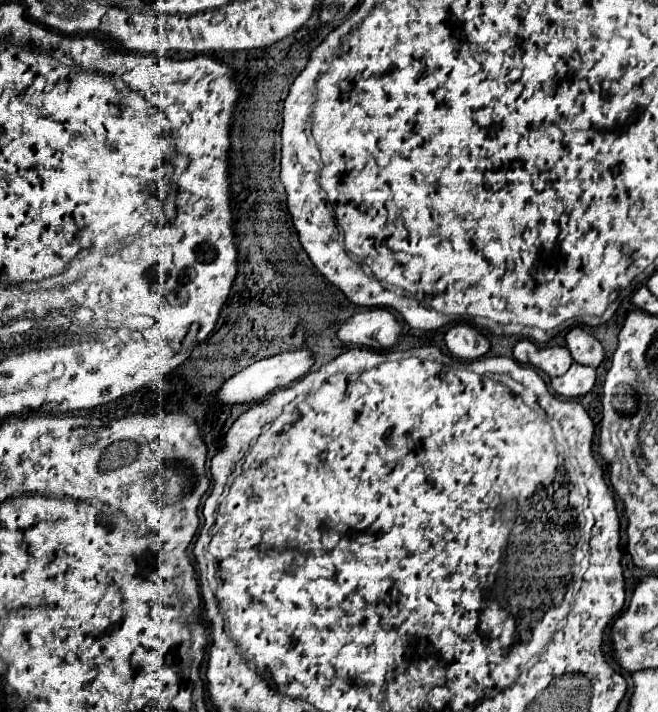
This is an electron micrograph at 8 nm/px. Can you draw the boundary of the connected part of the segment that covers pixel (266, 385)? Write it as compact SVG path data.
M292 351L292 353L280 353L262 361L252 363L250 367L246 367L244 371L236 373L234 377L230 377L228 381L224 381L224 385L218 389L214 401L222 403L222 405L236 405L236 403L252 403L252 401L264 401L270 393L274 393L276 389L288 387L292 385L296 379L300 379L302 375L306 375L306 371L312 365L312 355L308 351Z

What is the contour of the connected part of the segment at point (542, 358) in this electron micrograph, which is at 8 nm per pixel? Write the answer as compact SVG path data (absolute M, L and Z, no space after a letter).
M522 339L514 345L514 359L522 365L536 367L544 371L548 377L562 375L572 363L570 351L566 347L548 347L548 345L536 345L528 339Z

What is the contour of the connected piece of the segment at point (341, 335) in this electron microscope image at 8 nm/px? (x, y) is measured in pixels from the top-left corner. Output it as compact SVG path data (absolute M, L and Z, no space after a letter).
M366 309L352 315L338 331L338 339L378 351L398 345L402 323L388 309Z

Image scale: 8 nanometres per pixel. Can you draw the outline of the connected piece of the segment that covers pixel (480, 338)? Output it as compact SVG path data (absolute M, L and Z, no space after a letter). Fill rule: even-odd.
M456 325L456 327L452 327L444 335L444 341L446 341L448 351L454 357L468 359L468 361L484 357L488 353L488 349L490 349L488 339L476 327L470 327L470 325Z

